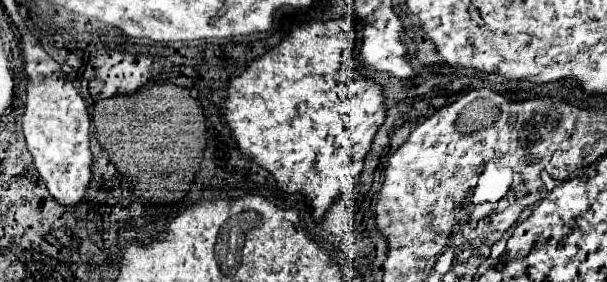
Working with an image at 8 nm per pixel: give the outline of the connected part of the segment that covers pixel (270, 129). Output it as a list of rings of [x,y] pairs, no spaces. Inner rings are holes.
[[[351,16],[351,21],[348,18],[350,17],[293,27],[285,41],[249,63],[249,67],[241,75],[229,81],[229,93],[225,101],[225,119],[241,153],[253,157],[257,165],[271,171],[285,193],[299,191],[311,197],[317,221],[327,213],[331,203],[341,193],[345,195],[359,181],[363,159],[371,147],[373,135],[385,121],[381,85],[365,81],[359,71],[349,64],[349,61],[356,59],[353,51],[354,17]],[[313,173],[321,173],[321,191],[315,183],[317,179]]]

